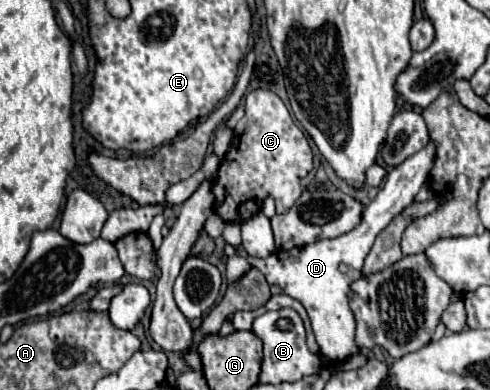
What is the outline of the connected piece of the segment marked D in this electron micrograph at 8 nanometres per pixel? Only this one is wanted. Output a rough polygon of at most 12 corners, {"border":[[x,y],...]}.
{"border":[[430,141],[392,167],[352,231],[248,257],[304,305],[330,361],[358,351],[350,285],[376,235],[412,205]]}

